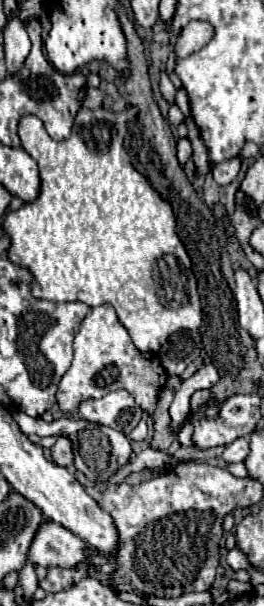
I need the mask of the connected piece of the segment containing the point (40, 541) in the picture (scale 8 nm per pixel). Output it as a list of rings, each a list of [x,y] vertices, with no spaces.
[[[45,520],[33,536],[29,558],[33,564],[41,564],[45,568],[51,566],[69,568],[85,560],[83,548],[85,542],[71,530],[63,528],[57,522]]]

